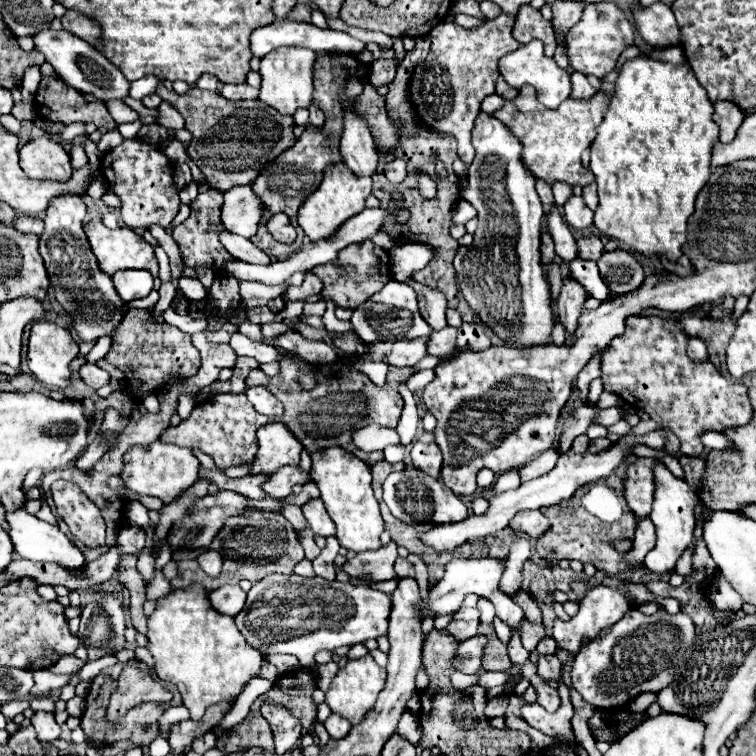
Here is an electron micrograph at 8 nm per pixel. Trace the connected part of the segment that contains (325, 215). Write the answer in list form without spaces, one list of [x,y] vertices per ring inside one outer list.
[[[342,162],[326,166],[324,178],[322,178],[320,186],[300,206],[298,224],[302,226],[302,230],[306,232],[306,236],[310,240],[320,240],[320,238],[332,236],[340,228],[340,224],[344,220],[348,220],[350,216],[354,216],[354,214],[358,214],[358,212],[364,210],[364,200],[370,196],[370,186],[372,186],[372,178],[368,178],[368,176],[356,176]]]

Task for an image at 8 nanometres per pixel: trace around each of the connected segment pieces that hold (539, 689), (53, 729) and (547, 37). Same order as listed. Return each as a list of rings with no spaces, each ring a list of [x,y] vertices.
[[[524,660],[524,662],[526,662],[526,664],[524,664],[524,668],[522,668],[522,674],[524,674],[524,676],[530,680],[530,684],[534,686],[534,690],[536,690],[536,702],[538,702],[540,706],[544,706],[548,712],[556,712],[558,706],[560,706],[558,690],[550,688],[548,682],[536,674],[536,670],[532,672],[528,660]]]
[[[36,712],[32,716],[32,726],[36,728],[36,734],[42,742],[52,742],[60,736],[60,726],[54,720],[54,714],[50,712]]]
[[[528,4],[518,10],[512,36],[514,36],[520,44],[528,44],[530,40],[538,38],[538,40],[544,42],[544,54],[546,54],[546,56],[554,56],[556,38],[554,38],[552,22],[544,20],[542,14],[540,14],[540,10],[536,10],[536,8],[528,6]]]

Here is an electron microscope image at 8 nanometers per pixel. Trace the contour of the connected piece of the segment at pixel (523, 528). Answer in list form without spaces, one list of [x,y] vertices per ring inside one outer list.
[[[528,510],[528,512],[518,512],[512,520],[510,520],[510,524],[508,524],[516,534],[526,534],[526,536],[530,536],[530,538],[540,538],[540,536],[544,536],[548,530],[550,530],[550,520],[542,514],[542,512],[532,512],[532,510]]]

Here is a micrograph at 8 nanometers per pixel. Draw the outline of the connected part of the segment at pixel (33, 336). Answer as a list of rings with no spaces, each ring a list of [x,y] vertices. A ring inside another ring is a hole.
[[[46,320],[32,324],[28,340],[28,368],[40,382],[66,388],[70,384],[68,366],[76,356],[78,344],[66,328]]]

